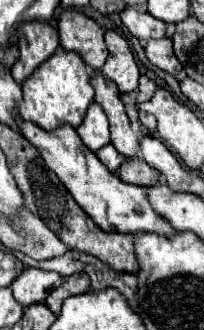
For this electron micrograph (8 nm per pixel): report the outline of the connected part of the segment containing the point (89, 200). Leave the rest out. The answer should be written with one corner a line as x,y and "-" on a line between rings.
18,121
20,129
24,131
22,135
38,147
44,163
58,175
62,185
70,191
74,201
84,209
86,215
104,231
118,231
118,233
160,233
164,237
176,235
176,229
172,227
170,221
166,221
162,215
154,211
154,207
148,201
148,189
138,187
138,185
128,185
122,183
114,173
110,173
100,159
84,147
82,139
78,137
74,127
58,127
54,131
44,131
34,123
28,121

